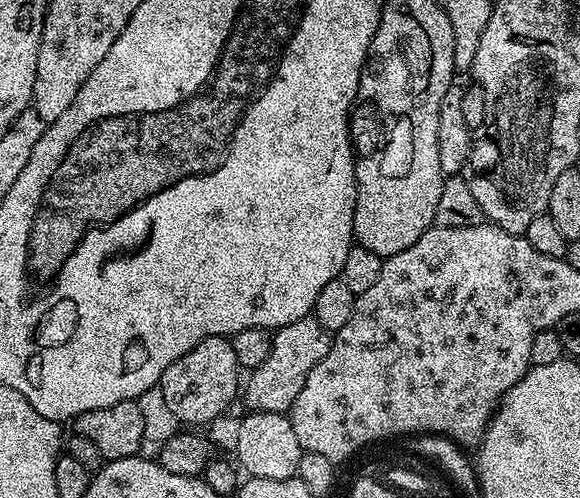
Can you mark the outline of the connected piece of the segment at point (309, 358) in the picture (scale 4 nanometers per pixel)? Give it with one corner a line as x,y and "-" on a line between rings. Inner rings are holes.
315,316
280,327
272,334
270,356
266,356
266,361
247,375
242,398
249,402
252,410
275,414
291,411
298,392
302,392
302,384
306,384
306,376
310,376
314,364
318,364
331,347
332,334
320,326

